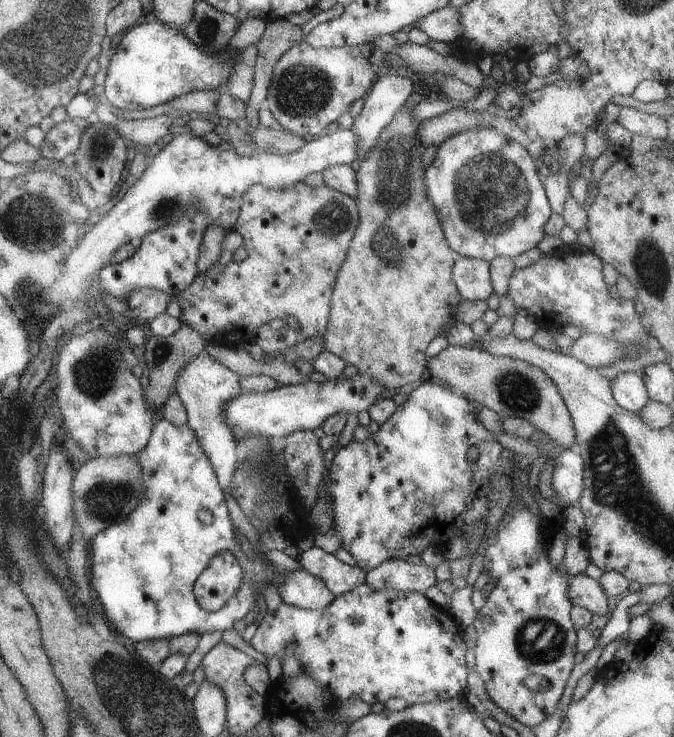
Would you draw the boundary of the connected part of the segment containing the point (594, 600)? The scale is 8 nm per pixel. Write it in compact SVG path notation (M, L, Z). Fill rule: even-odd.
M584 573L569 575L567 595L573 605L587 608L592 614L604 615L608 610L608 597L602 585Z

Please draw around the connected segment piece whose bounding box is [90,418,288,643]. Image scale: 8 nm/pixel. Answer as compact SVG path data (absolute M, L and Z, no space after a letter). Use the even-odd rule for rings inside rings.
M164 418L158 421L153 426L148 444L136 458L141 466L145 497L122 522L101 530L92 539L91 587L104 606L107 621L119 638L128 638L134 643L169 639L192 631L197 631L202 636L206 632L232 628L234 622L242 620L250 610L255 610L257 599L254 590L257 588L262 596L264 582L270 582L278 588L288 572L277 572L270 561L264 562L257 554L254 560L248 560L244 555L240 544L236 542L235 526L232 525L225 494L219 485L213 464L187 424L178 428ZM226 551L230 551L240 563L242 582L235 595L220 610L208 612L197 603L193 584L209 561Z

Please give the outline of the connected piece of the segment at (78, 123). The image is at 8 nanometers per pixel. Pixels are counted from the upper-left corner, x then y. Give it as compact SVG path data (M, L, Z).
M67 118L61 123L56 123L45 134L39 148L42 158L52 158L52 160L56 158L56 160L62 161L68 154L74 154L84 128L86 128L86 124L82 120Z

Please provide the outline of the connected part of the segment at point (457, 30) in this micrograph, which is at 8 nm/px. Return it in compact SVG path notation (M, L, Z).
M451 4L422 17L416 26L426 32L432 40L448 44L457 42L464 30L459 8Z

